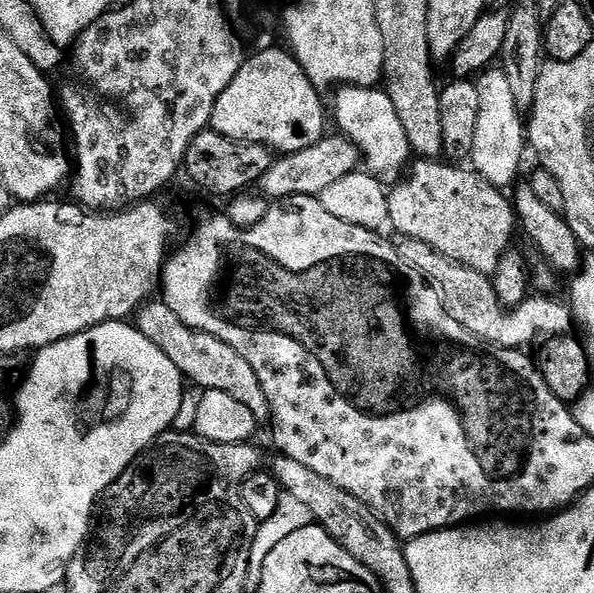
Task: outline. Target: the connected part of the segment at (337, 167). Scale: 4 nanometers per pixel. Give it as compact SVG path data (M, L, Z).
M324 135L312 147L304 147L304 151L279 156L262 177L261 192L270 199L284 197L321 198L323 191L332 187L332 183L344 179L344 175L352 175L360 165L358 148L347 137L330 136Z

